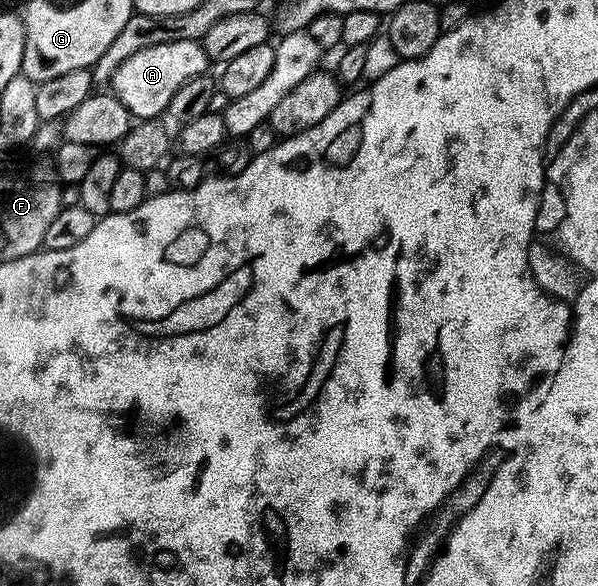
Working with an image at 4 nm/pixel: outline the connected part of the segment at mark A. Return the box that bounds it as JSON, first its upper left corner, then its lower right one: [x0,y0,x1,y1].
[110,40,208,120]

